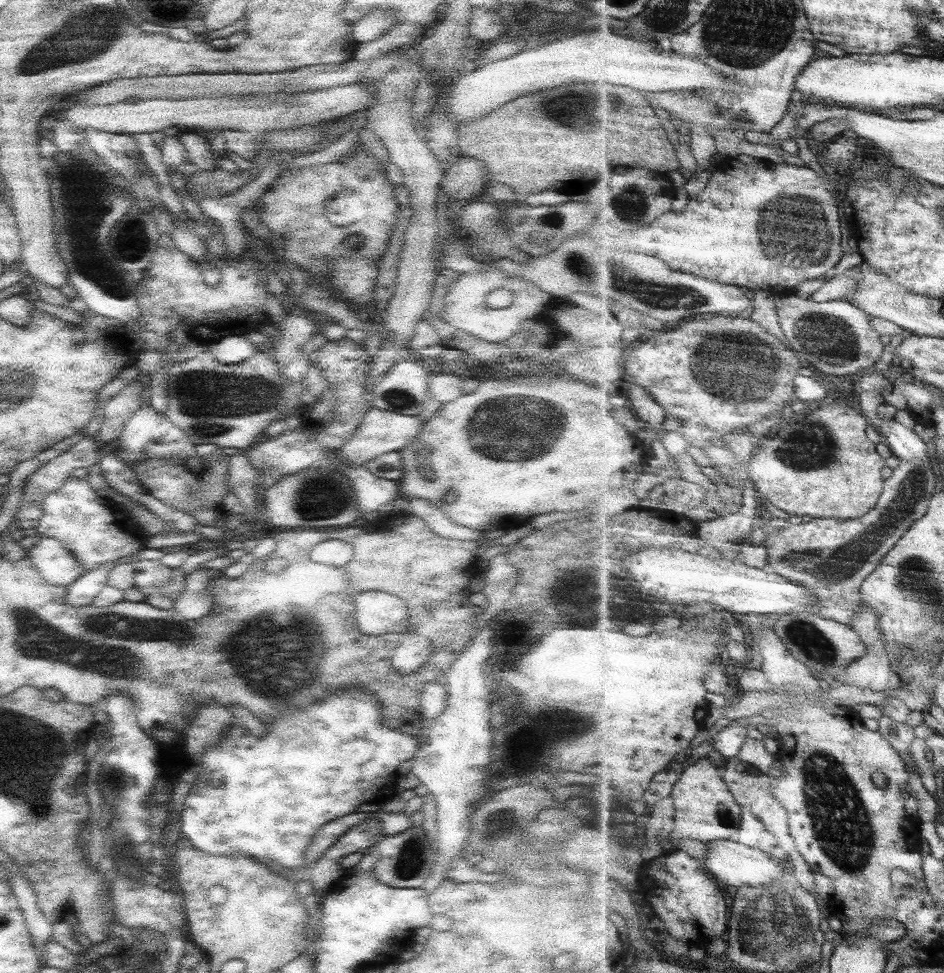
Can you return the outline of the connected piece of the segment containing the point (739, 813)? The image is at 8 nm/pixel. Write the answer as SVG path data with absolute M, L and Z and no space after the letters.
M709 755L690 763L674 792L677 815L675 829L670 833L669 854L678 850L679 840L693 838L705 843L735 840L741 831L745 810L740 806L729 784L720 776L720 769L709 759Z

